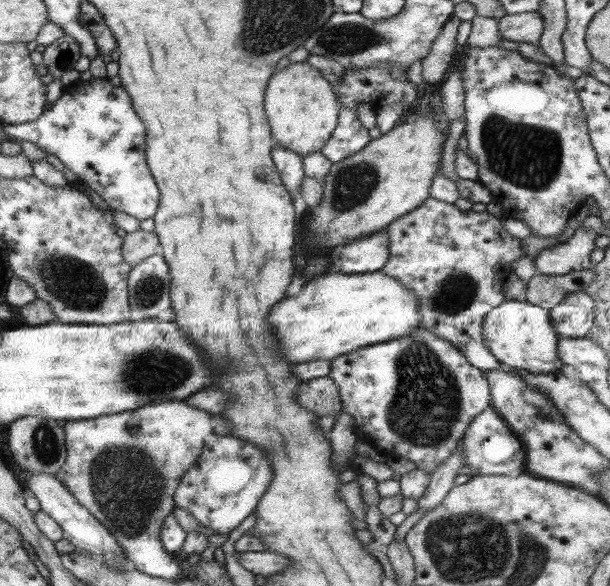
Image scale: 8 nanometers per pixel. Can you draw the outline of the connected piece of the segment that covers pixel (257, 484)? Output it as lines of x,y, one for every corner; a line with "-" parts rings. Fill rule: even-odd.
209,435
209,438
203,441
201,454
179,482
173,496
174,507
187,511
197,520
199,526
209,527
209,529
215,530
217,535
228,535
254,511
261,496
269,488
271,476
273,476
269,464
268,455
261,449
257,449
253,443
245,443
237,437

